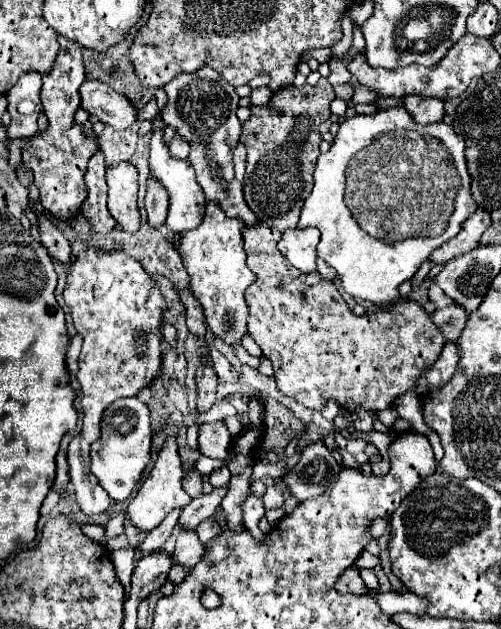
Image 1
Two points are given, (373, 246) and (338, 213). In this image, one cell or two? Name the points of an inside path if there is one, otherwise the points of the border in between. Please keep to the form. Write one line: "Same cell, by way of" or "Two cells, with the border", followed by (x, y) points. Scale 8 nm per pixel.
Same cell, by way of (352, 237)

